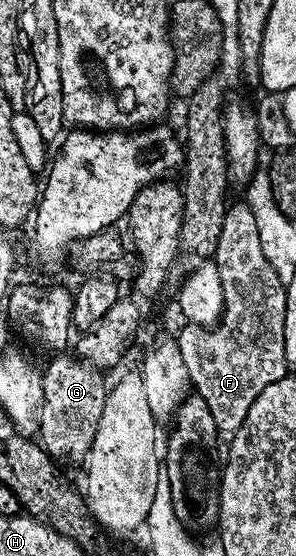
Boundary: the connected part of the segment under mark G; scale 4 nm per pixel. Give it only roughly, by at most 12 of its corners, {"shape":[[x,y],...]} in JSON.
{"shape":[[59,353],[42,368],[38,442],[82,464],[109,383]]}

